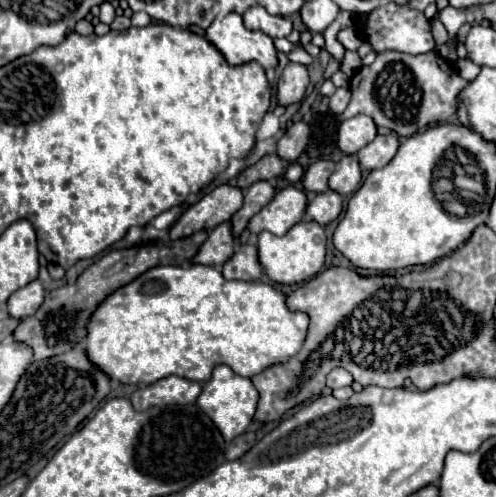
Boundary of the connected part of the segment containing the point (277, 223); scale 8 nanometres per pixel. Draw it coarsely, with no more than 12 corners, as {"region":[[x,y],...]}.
{"region":[[283,188],[251,218],[249,232],[283,236],[305,212],[307,198]]}

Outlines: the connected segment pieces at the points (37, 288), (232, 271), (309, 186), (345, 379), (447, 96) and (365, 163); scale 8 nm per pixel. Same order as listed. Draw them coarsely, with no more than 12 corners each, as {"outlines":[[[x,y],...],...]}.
{"outlines":[[[35,280],[9,296],[7,312],[23,320],[45,300]],[[239,246],[223,264],[227,280],[259,280],[257,246]],[[331,160],[311,164],[303,176],[305,190],[327,192],[335,164]],[[333,368],[327,374],[327,386],[351,386],[353,376],[343,368]],[[435,50],[377,54],[343,116],[407,138],[453,122],[465,86]],[[377,136],[357,152],[361,168],[383,168],[395,156],[399,138]]]}

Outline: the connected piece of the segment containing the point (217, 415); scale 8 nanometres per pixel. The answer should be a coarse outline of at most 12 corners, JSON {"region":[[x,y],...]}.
{"region":[[221,364],[197,404],[225,440],[251,424],[259,392]]}

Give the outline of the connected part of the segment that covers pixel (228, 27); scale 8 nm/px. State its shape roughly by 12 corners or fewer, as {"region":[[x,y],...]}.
{"region":[[239,14],[215,18],[205,38],[231,66],[277,64],[265,32],[247,30]]}

